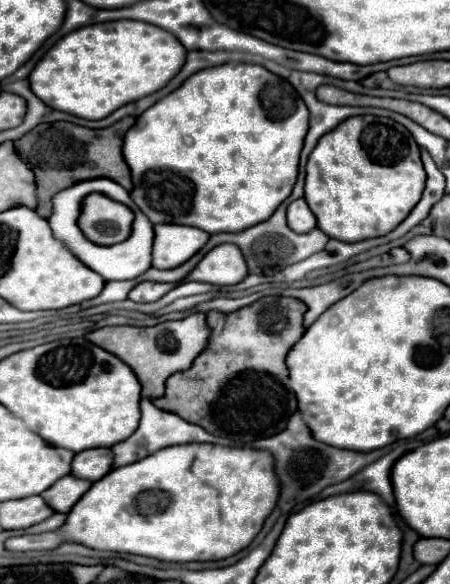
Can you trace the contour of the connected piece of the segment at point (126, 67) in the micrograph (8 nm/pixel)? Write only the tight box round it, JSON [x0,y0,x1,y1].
[29,20,187,120]

